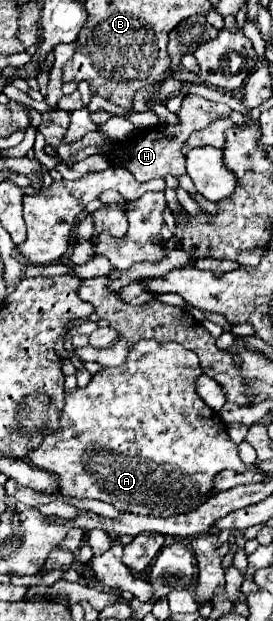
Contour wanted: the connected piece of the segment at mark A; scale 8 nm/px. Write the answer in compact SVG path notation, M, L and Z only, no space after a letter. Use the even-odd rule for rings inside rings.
M137 341L133 345L133 349L129 349L129 355L127 355L123 365L119 365L119 367L105 367L103 371L99 371L99 373L95 373L91 377L87 387L75 387L75 389L65 391L65 409L61 411L61 423L59 423L57 431L47 435L43 439L43 443L37 449L33 449L33 453L29 453L27 463L31 463L37 469L43 469L47 473L57 475L57 483L59 483L59 489L61 489L63 495L77 497L77 499L81 499L81 497L99 499L99 501L105 501L105 503L113 505L115 509L119 509L123 513L171 517L171 515L189 513L189 511L197 509L199 507L199 495L201 495L203 501L209 499L211 495L215 495L213 481L215 481L217 473L221 473L223 469L249 470L254 467L244 464L239 459L237 445L225 433L227 425L223 421L219 421L217 415L207 415L207 413L213 413L213 409L205 405L205 401L199 397L199 393L195 389L195 381L197 381L197 377L201 373L203 371L201 371L197 355L193 351L189 351L189 349L185 349L183 345L179 345L179 343L157 343L157 341Z

